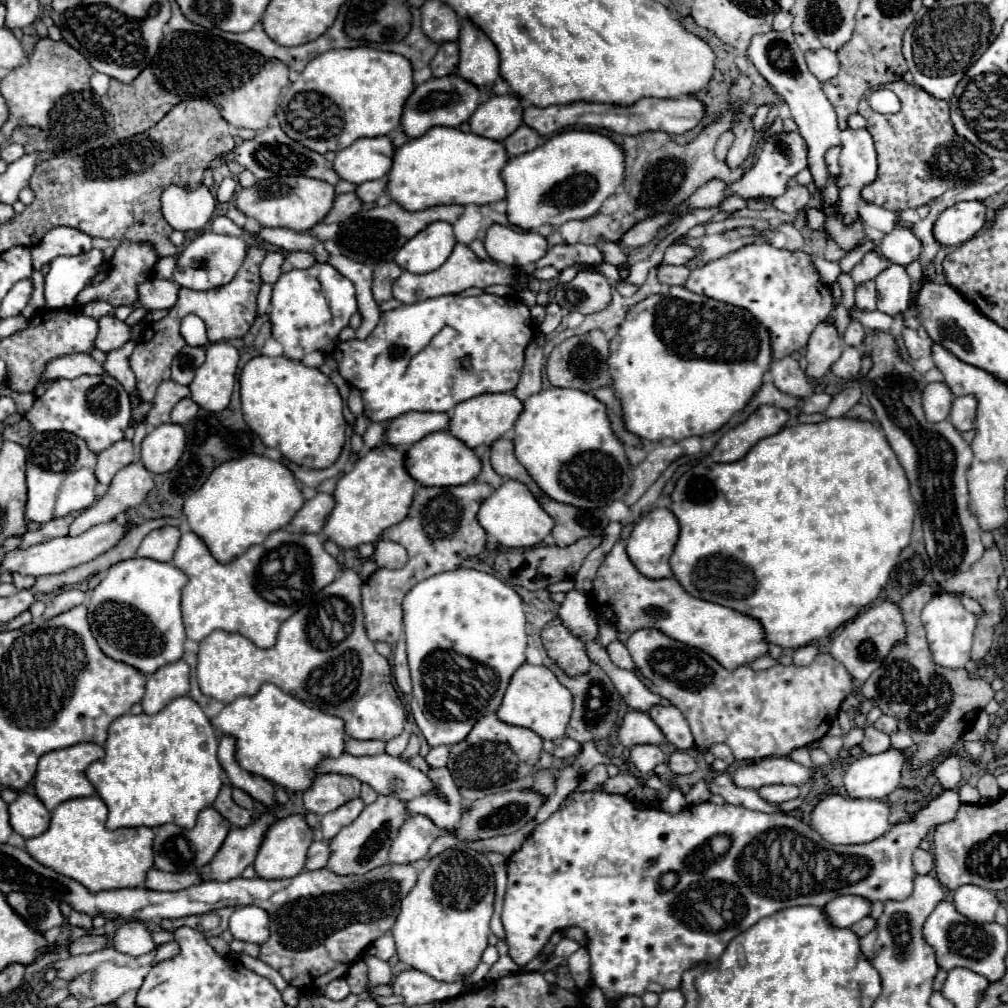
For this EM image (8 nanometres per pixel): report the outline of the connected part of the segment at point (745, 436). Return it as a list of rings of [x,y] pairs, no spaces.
[[[760,406],[740,426],[728,430],[712,450],[714,462],[736,462],[762,438],[776,434],[788,420],[788,412]]]

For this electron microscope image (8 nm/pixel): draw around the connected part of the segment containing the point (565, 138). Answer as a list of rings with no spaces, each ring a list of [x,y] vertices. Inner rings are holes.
[[[566,130],[548,138],[536,150],[510,158],[500,172],[506,184],[508,222],[522,230],[542,224],[562,226],[568,220],[594,216],[602,202],[616,192],[624,180],[624,152],[608,136],[590,130]]]

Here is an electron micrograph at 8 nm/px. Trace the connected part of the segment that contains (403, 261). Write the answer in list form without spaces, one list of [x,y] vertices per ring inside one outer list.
[[[434,222],[414,238],[410,238],[394,256],[396,264],[414,274],[426,274],[434,268],[440,268],[450,252],[454,250],[456,238],[452,226],[446,222]]]

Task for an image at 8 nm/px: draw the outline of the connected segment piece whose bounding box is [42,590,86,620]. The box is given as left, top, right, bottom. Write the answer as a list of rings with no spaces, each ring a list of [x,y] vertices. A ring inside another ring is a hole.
[[[66,590],[66,592],[60,592],[60,594],[54,598],[54,602],[50,602],[50,604],[46,606],[42,618],[44,618],[44,620],[54,618],[54,616],[58,616],[58,614],[62,614],[62,612],[68,612],[68,610],[74,608],[74,606],[84,604],[84,602],[86,602],[86,594],[80,592],[80,590]]]

